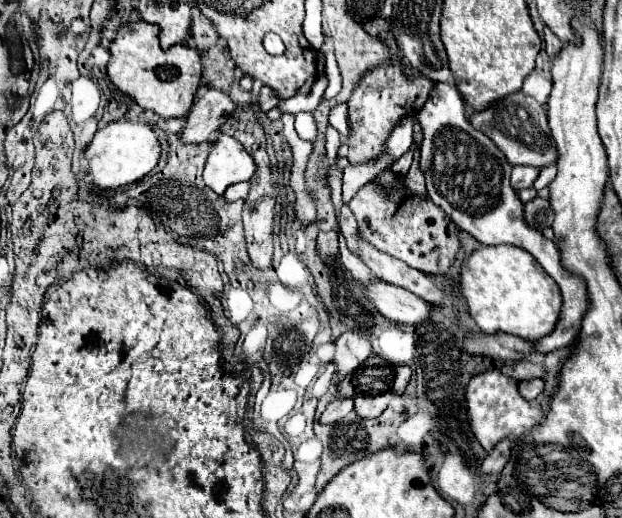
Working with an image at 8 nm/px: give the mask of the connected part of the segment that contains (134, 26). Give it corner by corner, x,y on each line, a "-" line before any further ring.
135,21
123,25
109,45
109,65
107,75
111,83
127,97
131,97
139,107
155,111
159,117
185,117
195,99
195,91
201,85
201,57
195,49
187,45
173,45
161,49
157,39
159,27

